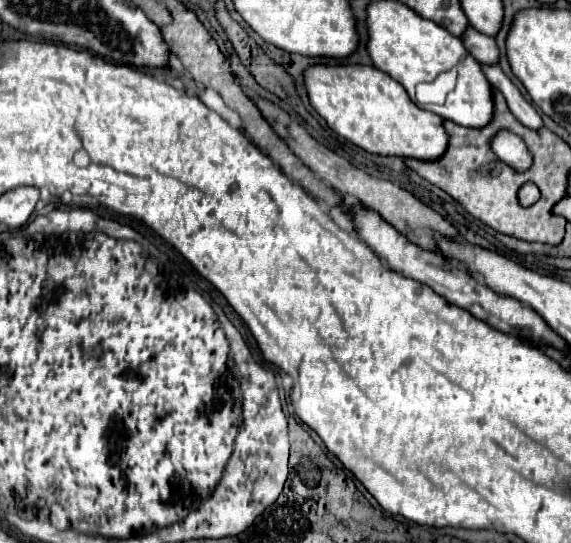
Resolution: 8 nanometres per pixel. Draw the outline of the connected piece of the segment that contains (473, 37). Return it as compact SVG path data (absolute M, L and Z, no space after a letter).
M466 27L466 31L462 33L462 43L468 49L470 55L474 55L478 59L478 63L498 63L498 47L494 43L494 37L488 37L484 33L478 33L474 27Z

